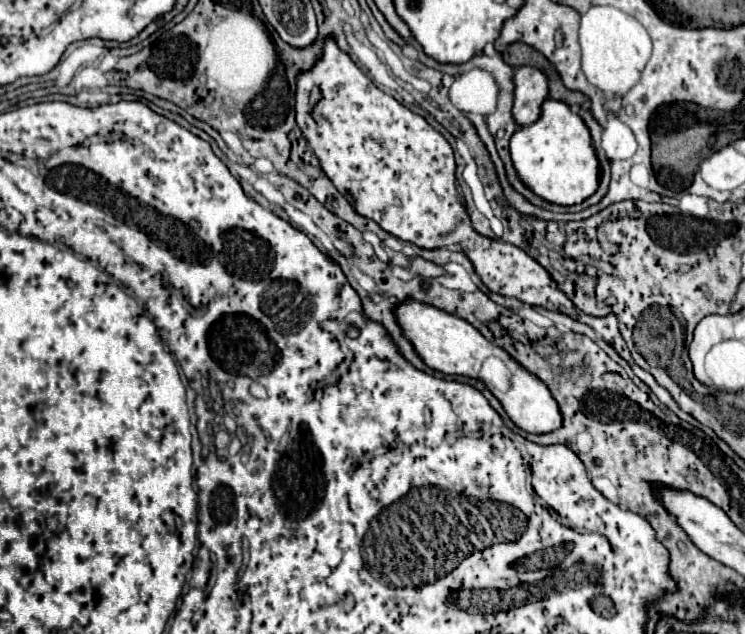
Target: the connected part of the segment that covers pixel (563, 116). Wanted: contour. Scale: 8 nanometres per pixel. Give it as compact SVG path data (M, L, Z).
M547 98L537 122L523 126L511 138L511 160L519 178L541 198L571 206L581 204L599 188L599 158L587 124L565 102Z

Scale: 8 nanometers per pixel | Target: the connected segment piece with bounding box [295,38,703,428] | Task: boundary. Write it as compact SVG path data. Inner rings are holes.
M325 38L321 58L309 70L301 70L301 74L297 74L295 114L303 138L315 152L327 178L361 216L375 220L385 232L425 250L461 244L481 282L491 292L517 298L529 306L565 312L567 316L589 324L609 346L615 348L621 358L631 364L633 372L665 406L669 406L681 420L703 428L693 416L677 406L669 390L657 384L653 374L641 370L633 362L619 332L615 314L597 318L577 310L577 306L573 306L573 302L557 288L557 282L551 278L551 274L527 252L515 244L507 244L497 238L485 238L473 228L465 204L459 202L451 144L423 116L411 112L393 96L379 90L349 58L349 54L345 54L337 42L333 42L333 38ZM313 86L319 86L323 94L317 104L317 112L313 112L309 106L309 94Z

